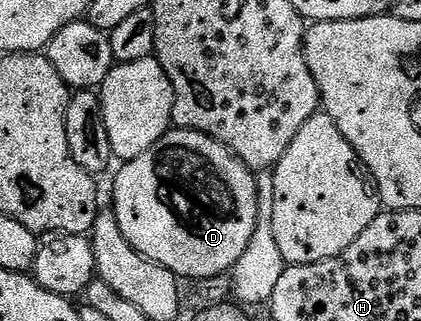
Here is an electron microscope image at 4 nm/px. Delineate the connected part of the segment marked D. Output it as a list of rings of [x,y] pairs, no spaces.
[[[172,128],[154,148],[119,168],[110,209],[116,214],[123,236],[142,257],[168,269],[180,280],[224,276],[242,260],[242,252],[246,252],[258,224],[256,174],[218,140],[197,130]]]

